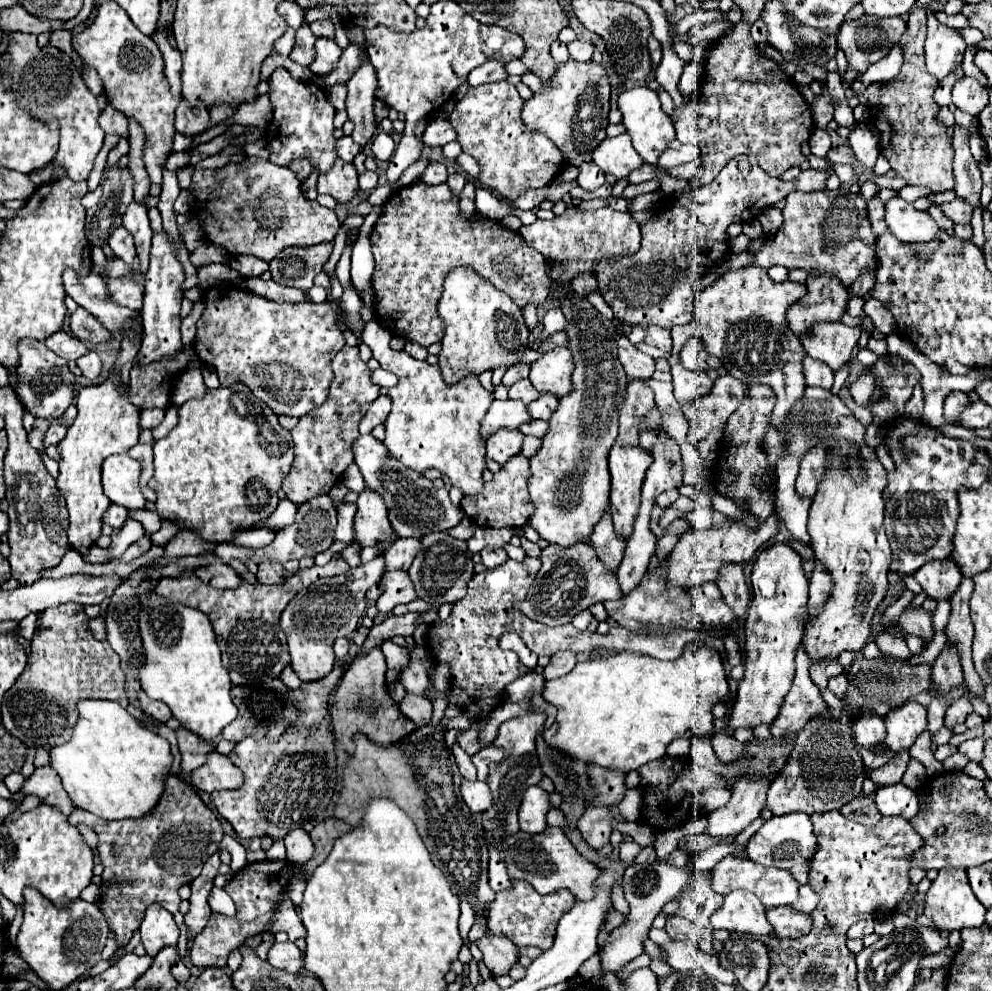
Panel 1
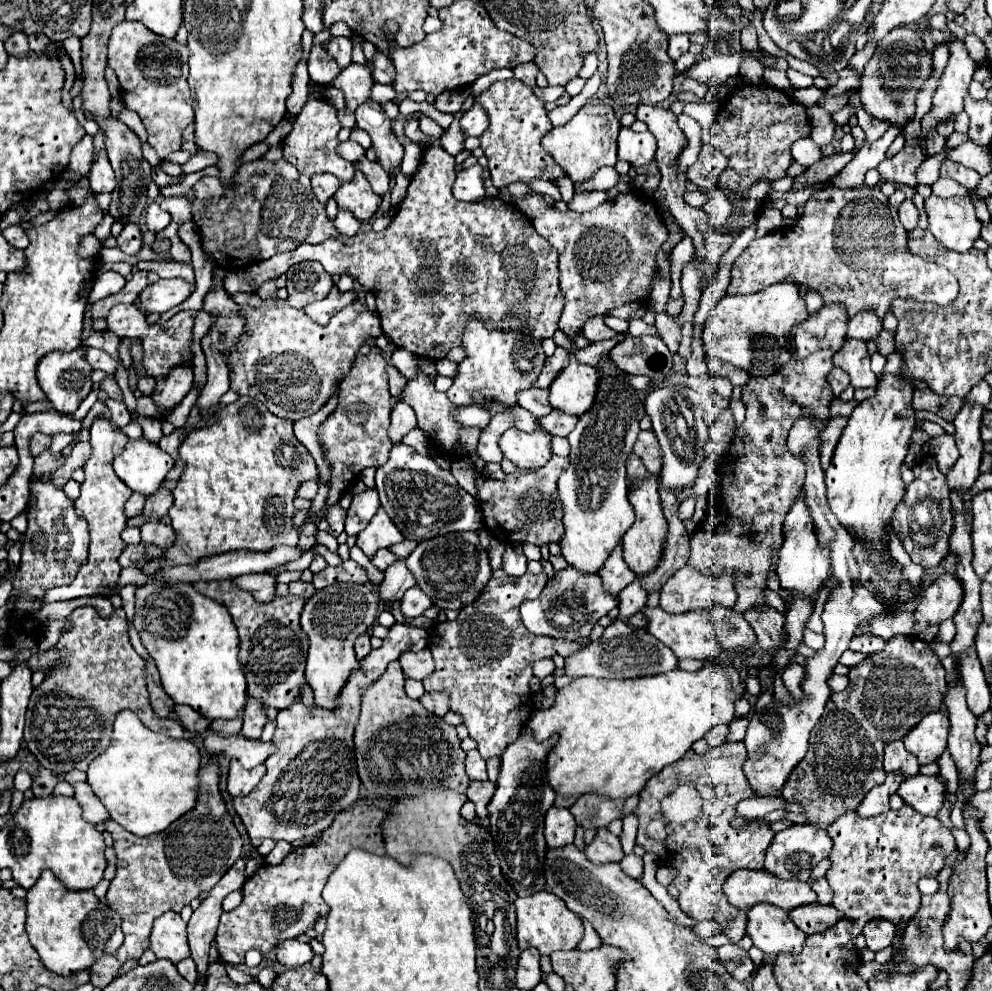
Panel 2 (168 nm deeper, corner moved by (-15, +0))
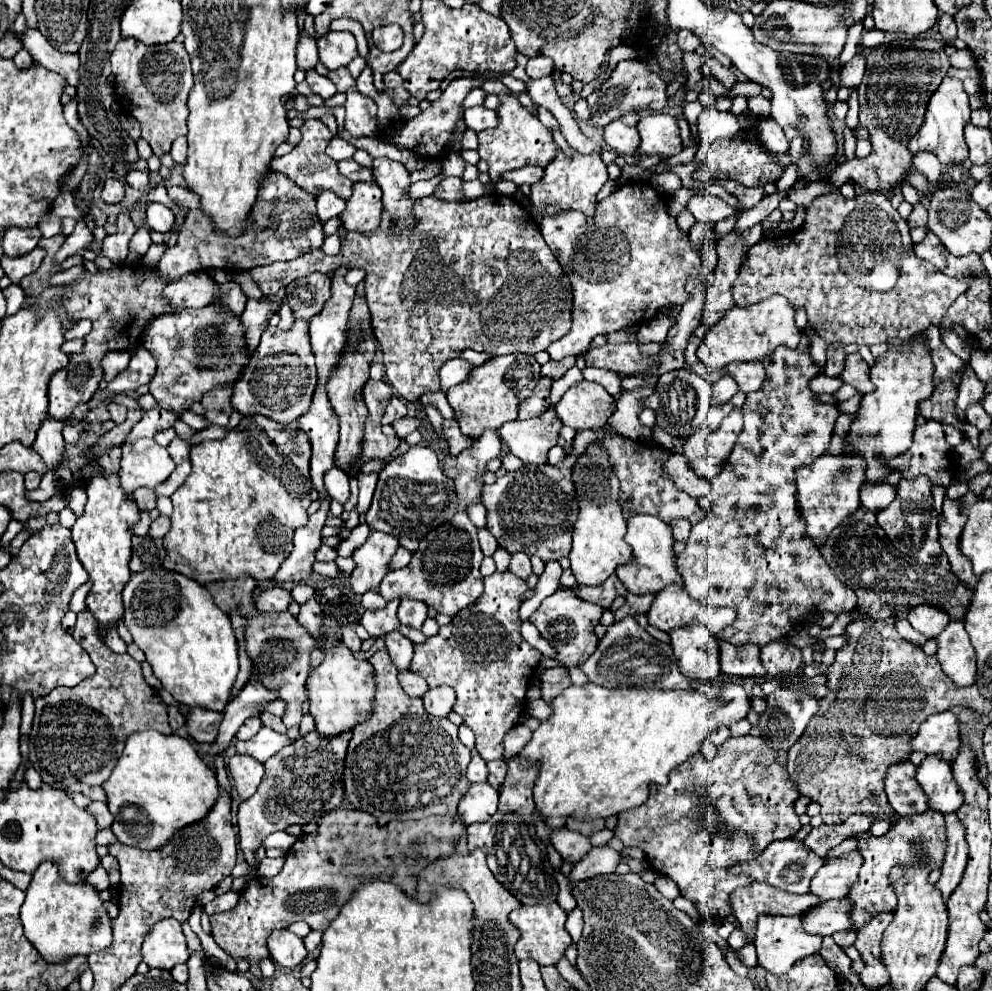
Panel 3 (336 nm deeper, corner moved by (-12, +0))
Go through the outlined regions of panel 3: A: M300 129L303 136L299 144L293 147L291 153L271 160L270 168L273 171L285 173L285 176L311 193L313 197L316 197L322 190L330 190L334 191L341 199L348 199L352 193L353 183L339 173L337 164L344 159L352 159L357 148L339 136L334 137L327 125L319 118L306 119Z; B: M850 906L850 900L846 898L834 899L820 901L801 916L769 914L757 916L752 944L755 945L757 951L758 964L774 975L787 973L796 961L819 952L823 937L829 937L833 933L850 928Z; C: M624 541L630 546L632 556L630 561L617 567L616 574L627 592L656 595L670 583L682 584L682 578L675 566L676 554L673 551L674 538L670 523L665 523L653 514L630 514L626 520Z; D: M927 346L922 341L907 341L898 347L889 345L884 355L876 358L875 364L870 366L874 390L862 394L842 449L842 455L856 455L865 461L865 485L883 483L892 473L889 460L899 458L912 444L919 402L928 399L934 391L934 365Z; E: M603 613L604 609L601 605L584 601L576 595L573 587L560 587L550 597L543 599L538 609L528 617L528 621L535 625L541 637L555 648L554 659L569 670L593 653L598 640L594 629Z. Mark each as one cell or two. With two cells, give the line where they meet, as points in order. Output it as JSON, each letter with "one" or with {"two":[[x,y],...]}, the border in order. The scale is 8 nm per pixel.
{"A":{"two":[[333,136],[326,145],[325,151],[337,162]]},"B":{"two":[[800,916],[800,923],[807,932],[822,937]]},"C":"one","D":"one","E":"one"}

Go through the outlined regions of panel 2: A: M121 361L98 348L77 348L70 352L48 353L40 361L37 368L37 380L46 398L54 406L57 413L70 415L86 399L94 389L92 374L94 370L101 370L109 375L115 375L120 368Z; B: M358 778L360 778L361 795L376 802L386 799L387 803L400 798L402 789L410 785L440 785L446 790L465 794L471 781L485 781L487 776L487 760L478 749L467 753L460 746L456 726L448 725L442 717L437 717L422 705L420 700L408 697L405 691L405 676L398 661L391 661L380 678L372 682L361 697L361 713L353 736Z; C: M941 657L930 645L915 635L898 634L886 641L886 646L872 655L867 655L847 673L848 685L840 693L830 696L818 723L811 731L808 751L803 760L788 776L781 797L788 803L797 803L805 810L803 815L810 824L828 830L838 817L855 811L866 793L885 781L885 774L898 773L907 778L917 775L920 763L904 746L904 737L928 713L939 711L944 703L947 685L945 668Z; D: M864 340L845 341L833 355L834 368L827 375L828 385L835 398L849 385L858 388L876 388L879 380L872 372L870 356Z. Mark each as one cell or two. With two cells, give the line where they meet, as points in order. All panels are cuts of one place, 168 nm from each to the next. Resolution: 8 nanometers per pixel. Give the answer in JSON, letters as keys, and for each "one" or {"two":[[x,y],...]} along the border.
{"A":{"two":[[84,348],[84,358],[95,369]]},"B":{"two":[[466,753],[464,757],[464,770],[470,782]]},"C":{"two":[[902,740],[892,740],[884,746],[882,768],[885,773]]},"D":{"two":[[834,367],[841,368],[849,377],[851,384]]}}

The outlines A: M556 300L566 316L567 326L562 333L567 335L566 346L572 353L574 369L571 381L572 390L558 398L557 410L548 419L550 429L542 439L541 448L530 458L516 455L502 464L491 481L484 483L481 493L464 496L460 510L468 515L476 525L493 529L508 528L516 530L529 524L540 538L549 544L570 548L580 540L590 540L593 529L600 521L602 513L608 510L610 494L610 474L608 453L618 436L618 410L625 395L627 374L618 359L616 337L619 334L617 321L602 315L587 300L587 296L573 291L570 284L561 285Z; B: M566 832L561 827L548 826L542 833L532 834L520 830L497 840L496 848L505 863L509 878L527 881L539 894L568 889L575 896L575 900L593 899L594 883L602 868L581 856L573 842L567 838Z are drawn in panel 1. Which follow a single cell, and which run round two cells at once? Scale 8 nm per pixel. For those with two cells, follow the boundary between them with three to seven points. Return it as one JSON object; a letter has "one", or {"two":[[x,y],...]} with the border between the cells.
{"A":{"two":[[530,458],[526,488],[533,510],[528,515],[528,523]]},"B":"one"}

